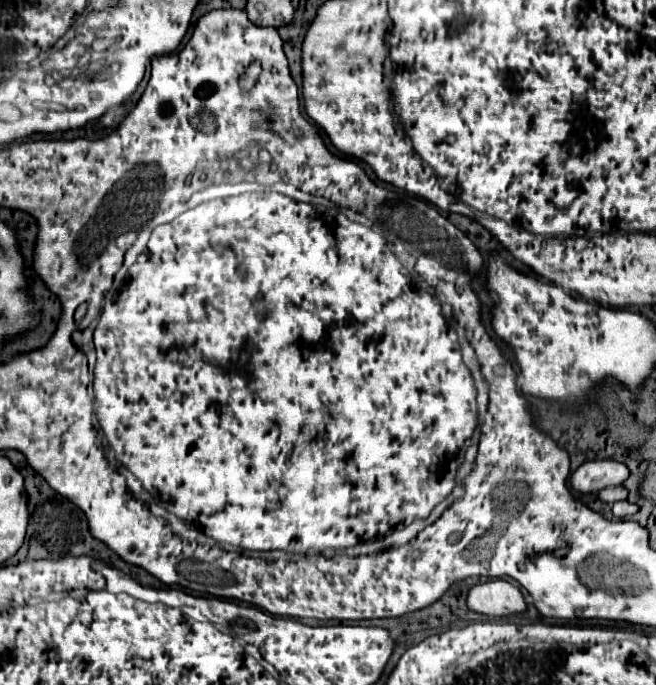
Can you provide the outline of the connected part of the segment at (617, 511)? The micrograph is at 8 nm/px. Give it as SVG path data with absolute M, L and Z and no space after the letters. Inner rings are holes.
M617 501L617 503L613 505L613 515L619 517L619 519L629 519L629 517L635 515L637 511L639 511L639 507L633 505L633 503L629 503L629 501Z

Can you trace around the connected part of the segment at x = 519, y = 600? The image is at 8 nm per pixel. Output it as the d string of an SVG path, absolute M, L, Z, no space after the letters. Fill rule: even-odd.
M493 579L481 585L475 585L469 591L467 605L471 611L489 615L489 617L509 617L521 615L527 611L523 593L505 579Z

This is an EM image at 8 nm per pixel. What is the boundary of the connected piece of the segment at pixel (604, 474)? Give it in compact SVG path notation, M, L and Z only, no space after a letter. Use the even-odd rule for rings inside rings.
M595 459L595 461L585 461L573 475L571 475L571 485L575 491L581 493L597 493L603 487L609 485L621 485L629 477L629 469L611 459Z

